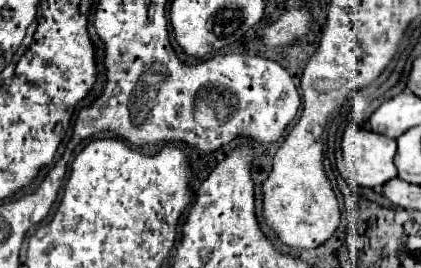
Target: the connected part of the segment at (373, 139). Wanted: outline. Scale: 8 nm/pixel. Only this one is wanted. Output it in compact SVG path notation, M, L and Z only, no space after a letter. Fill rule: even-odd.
M351 122L345 130L343 136L343 144L341 144L341 152L343 152L343 176L347 180L351 180L353 184L361 186L361 188L379 188L381 184L385 184L387 180L397 176L397 168L393 164L393 156L395 156L395 140L383 136L383 134L375 134L371 130L365 130L361 126L357 126L355 122Z

